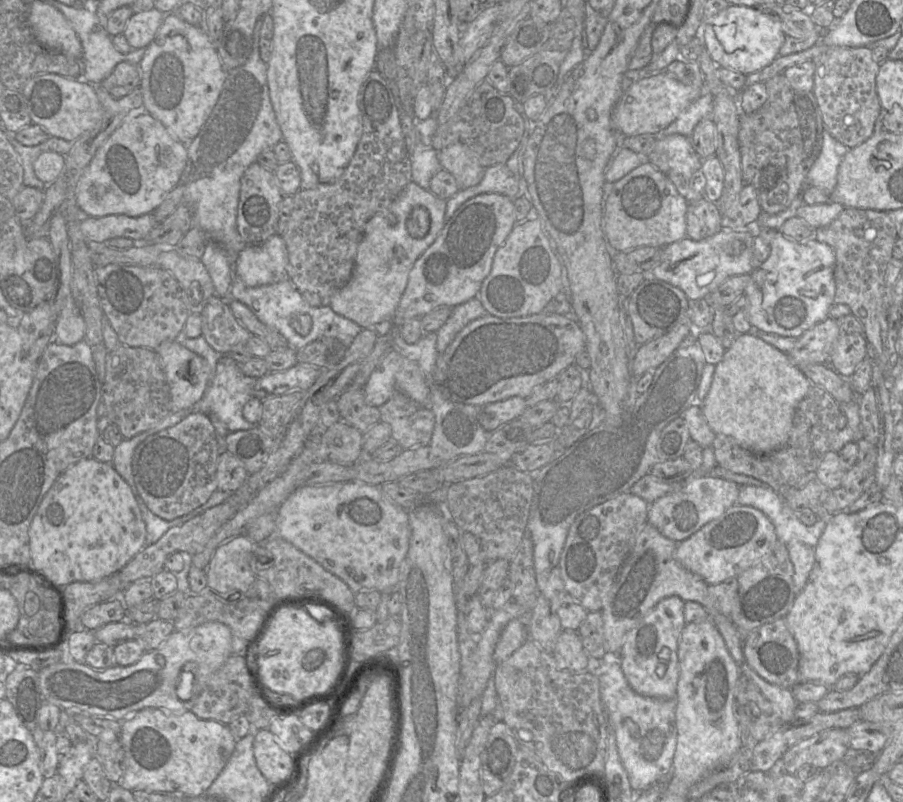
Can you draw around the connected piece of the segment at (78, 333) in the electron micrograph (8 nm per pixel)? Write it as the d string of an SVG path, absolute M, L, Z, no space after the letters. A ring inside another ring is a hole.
M70 297L59 313L52 342L74 345L84 340L86 324L76 302Z

